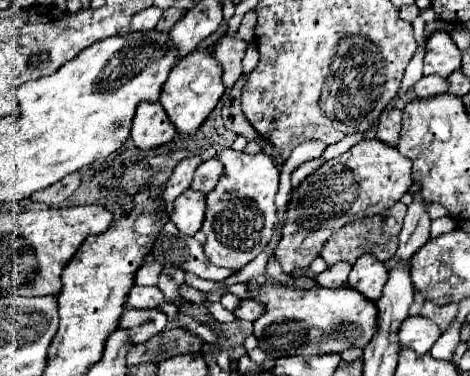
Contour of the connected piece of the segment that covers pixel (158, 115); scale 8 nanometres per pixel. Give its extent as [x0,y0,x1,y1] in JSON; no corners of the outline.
[132,102,176,150]

